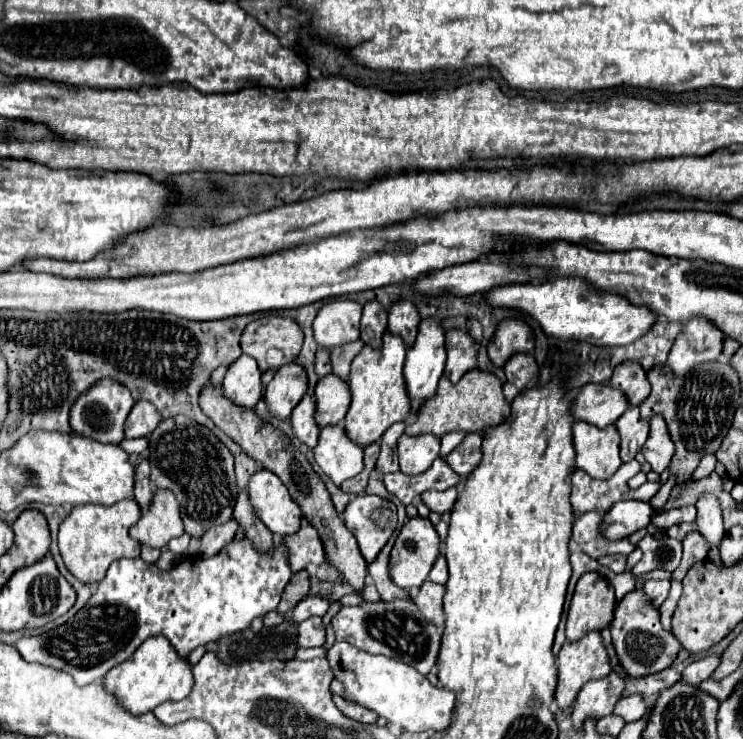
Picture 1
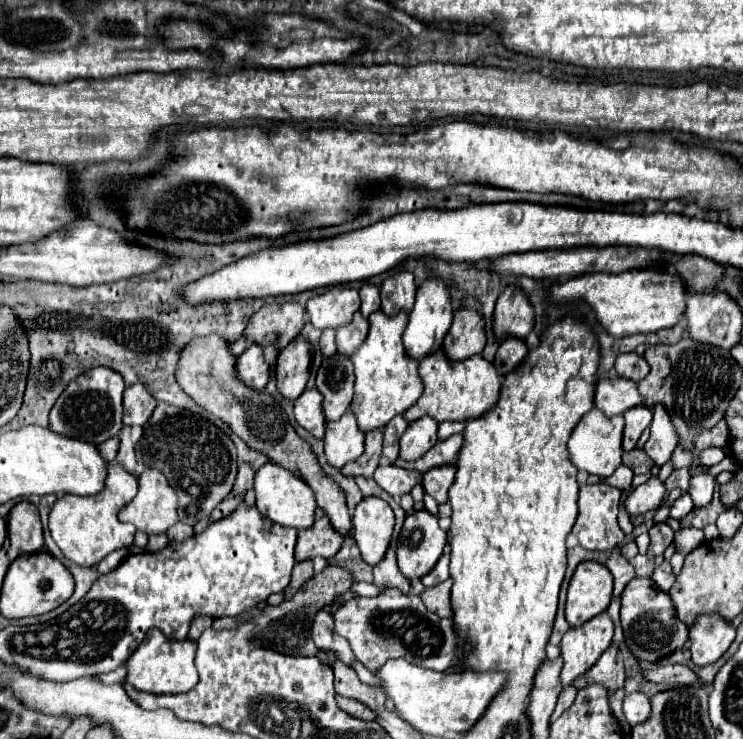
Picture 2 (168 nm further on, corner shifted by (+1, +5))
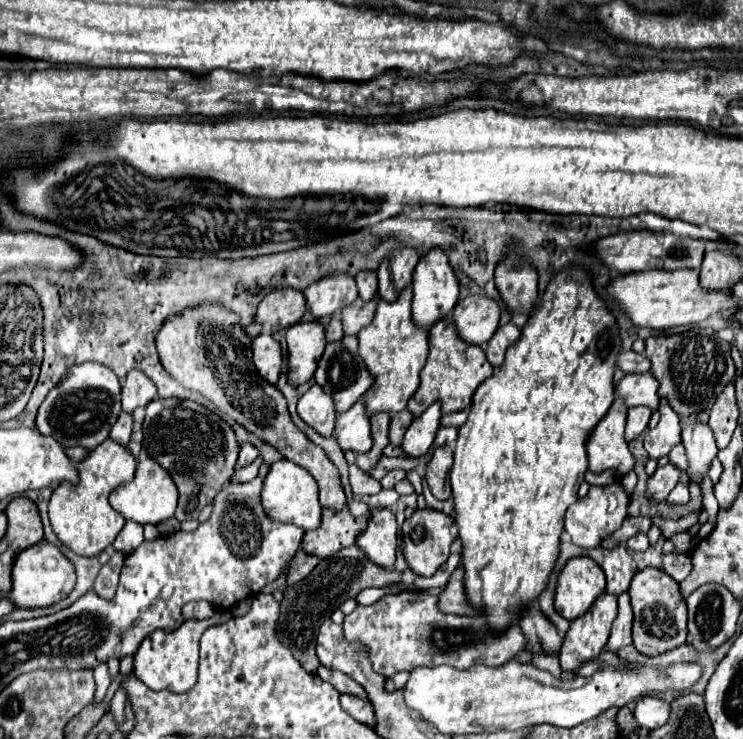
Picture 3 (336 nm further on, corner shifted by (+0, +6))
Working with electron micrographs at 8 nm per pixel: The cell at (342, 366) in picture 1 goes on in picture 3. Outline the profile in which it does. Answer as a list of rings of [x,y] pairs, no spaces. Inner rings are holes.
[[[375,294],[369,302],[363,302],[361,298],[357,298],[353,304],[345,306],[341,310],[341,320],[343,320],[345,334],[357,334],[361,328],[371,324],[371,320],[375,316],[377,302],[379,302],[379,294]]]

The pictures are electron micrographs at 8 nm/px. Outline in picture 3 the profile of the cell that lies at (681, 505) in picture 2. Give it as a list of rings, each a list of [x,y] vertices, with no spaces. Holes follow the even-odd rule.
[[[677,484],[675,488],[673,488],[673,492],[667,496],[667,502],[669,504],[687,504],[689,502],[689,488],[687,488],[687,484]]]

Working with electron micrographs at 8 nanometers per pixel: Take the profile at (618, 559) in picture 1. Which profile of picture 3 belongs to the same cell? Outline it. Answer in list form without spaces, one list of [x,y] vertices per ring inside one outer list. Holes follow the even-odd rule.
[[[635,534],[627,540],[627,550],[631,550],[631,552],[643,552],[647,548],[649,548],[647,534]]]

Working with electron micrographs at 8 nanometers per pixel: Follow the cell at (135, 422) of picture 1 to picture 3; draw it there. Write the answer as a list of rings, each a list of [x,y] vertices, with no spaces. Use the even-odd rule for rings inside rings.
[[[141,370],[127,372],[121,386],[121,402],[123,410],[133,412],[137,406],[147,406],[153,398],[157,398],[157,388]]]

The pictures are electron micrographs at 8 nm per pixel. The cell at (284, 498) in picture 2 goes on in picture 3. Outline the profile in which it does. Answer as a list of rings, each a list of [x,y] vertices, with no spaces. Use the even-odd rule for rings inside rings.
[[[279,460],[271,464],[271,470],[263,480],[261,502],[267,516],[271,516],[273,520],[289,522],[289,524],[301,526],[303,530],[313,530],[313,528],[319,528],[321,524],[321,504],[317,500],[317,482],[309,476],[305,468],[301,468],[291,460]]]

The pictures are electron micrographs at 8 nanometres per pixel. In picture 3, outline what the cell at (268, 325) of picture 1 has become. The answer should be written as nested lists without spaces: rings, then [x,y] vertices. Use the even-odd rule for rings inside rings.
[[[277,288],[269,292],[257,306],[255,322],[273,324],[275,328],[291,326],[305,314],[305,296],[295,288]]]

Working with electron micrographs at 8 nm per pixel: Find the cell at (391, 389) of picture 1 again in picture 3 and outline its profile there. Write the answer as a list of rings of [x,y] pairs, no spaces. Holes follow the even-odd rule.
[[[407,286],[395,302],[379,300],[373,322],[359,332],[359,354],[367,364],[369,372],[375,376],[375,384],[363,396],[369,416],[375,412],[401,412],[419,386],[419,372],[427,360],[429,346],[427,330],[415,326],[411,318],[411,298],[413,292]]]

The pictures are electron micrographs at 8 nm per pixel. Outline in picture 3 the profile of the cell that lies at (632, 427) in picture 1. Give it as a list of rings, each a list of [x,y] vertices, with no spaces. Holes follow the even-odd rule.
[[[647,406],[629,408],[629,414],[627,414],[627,430],[625,430],[627,442],[635,440],[647,428],[649,418],[651,418],[651,410]]]

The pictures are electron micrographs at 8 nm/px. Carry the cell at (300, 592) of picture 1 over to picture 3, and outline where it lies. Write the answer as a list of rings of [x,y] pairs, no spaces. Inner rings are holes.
[[[299,550],[293,560],[291,560],[291,568],[289,568],[289,576],[287,576],[287,586],[295,586],[297,582],[301,582],[315,566],[317,566],[319,558],[305,554],[303,550]]]

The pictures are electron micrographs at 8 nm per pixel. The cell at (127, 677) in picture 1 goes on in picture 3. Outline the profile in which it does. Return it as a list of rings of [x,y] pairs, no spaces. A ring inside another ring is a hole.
[[[230,611],[216,612],[207,620],[187,620],[173,632],[153,632],[143,640],[135,654],[135,676],[151,690],[187,692],[197,682],[199,668],[199,638],[205,628],[223,624],[232,618]]]

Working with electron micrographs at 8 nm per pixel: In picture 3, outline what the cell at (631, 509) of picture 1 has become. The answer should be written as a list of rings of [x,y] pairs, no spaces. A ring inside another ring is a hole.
[[[667,464],[663,468],[657,468],[655,474],[649,478],[649,488],[647,488],[647,496],[651,500],[665,500],[669,496],[669,492],[677,486],[681,478],[681,470],[675,468],[673,464]]]

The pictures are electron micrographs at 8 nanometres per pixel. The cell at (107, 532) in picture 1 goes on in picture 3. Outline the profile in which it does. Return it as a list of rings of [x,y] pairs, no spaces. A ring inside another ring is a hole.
[[[105,440],[95,450],[87,454],[85,460],[77,464],[79,482],[61,482],[49,500],[49,520],[53,526],[53,532],[59,536],[59,540],[69,546],[73,552],[79,552],[81,556],[99,556],[103,550],[107,550],[117,534],[121,532],[125,518],[119,516],[109,504],[111,488],[131,482],[135,474],[137,460],[129,452],[129,448],[119,446],[115,440]]]

